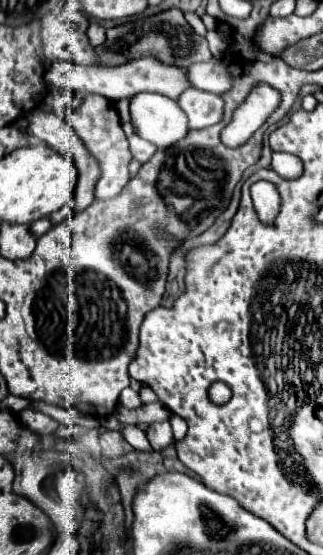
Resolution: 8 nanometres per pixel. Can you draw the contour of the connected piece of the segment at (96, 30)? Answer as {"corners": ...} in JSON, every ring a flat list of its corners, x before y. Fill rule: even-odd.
{"corners":[[92,22,90,28,88,28,88,38,90,38,90,44,96,48,96,46,100,46,106,40,106,30,100,24]]}

